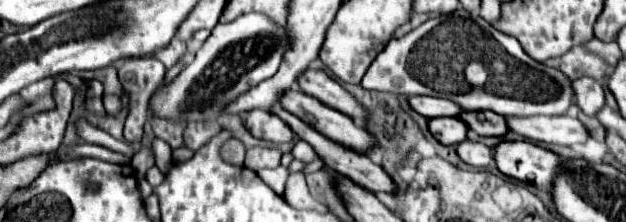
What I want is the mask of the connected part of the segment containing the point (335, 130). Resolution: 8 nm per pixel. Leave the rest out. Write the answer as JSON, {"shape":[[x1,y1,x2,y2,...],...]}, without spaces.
{"shape":[[287,89,283,97,279,97,279,103,283,109,323,133,325,137,339,141,343,147,349,147,353,151,365,151,375,145,375,139,359,125,353,123,347,115,323,105,311,95,305,95,303,91]]}

